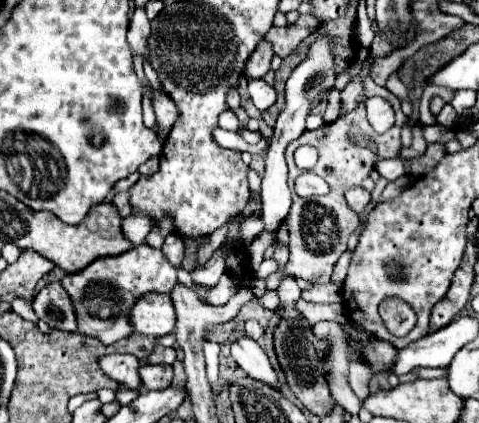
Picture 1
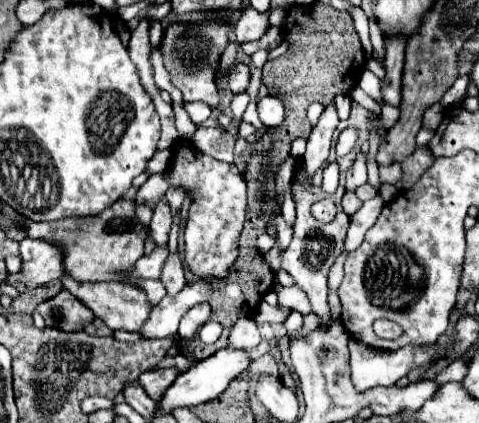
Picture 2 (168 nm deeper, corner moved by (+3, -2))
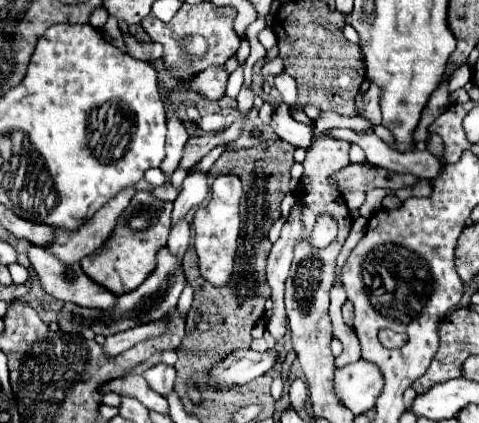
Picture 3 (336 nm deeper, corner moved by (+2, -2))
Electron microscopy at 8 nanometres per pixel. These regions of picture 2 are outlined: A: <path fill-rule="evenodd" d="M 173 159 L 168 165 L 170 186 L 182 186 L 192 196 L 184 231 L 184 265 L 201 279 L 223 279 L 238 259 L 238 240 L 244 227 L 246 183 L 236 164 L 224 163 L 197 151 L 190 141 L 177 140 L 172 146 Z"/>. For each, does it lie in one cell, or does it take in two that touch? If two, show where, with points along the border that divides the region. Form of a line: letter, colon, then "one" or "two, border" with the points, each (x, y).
A: one

